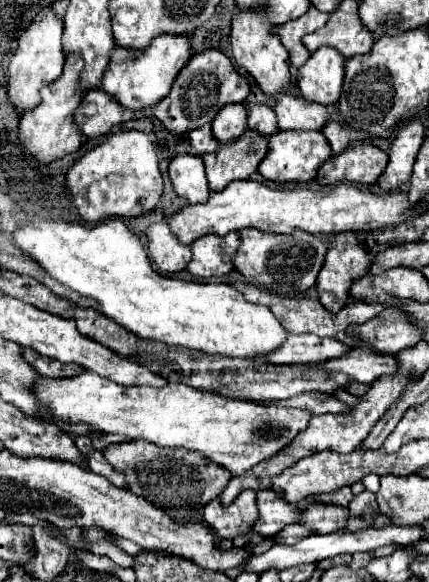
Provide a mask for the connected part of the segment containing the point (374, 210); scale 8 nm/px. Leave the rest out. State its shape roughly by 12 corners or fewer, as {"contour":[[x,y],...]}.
{"contour":[[234,181],[168,225],[180,243],[242,227],[342,233],[410,213],[406,193]]}

